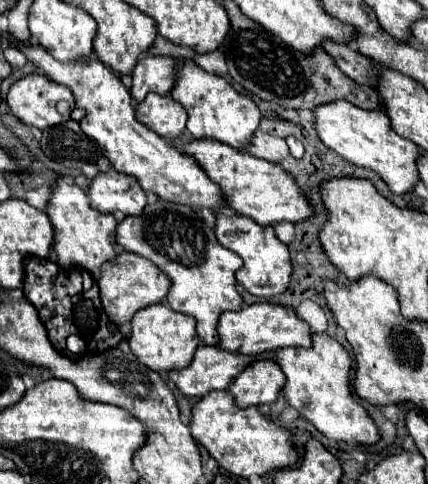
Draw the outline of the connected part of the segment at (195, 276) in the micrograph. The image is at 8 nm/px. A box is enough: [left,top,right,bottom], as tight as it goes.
[116,204,242,344]

